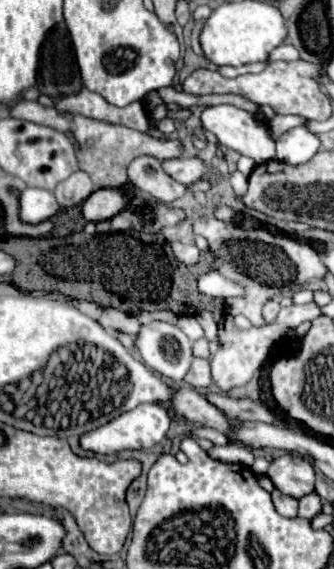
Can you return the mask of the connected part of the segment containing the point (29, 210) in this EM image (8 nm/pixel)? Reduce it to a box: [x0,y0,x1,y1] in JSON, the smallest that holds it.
[19,188,59,224]

